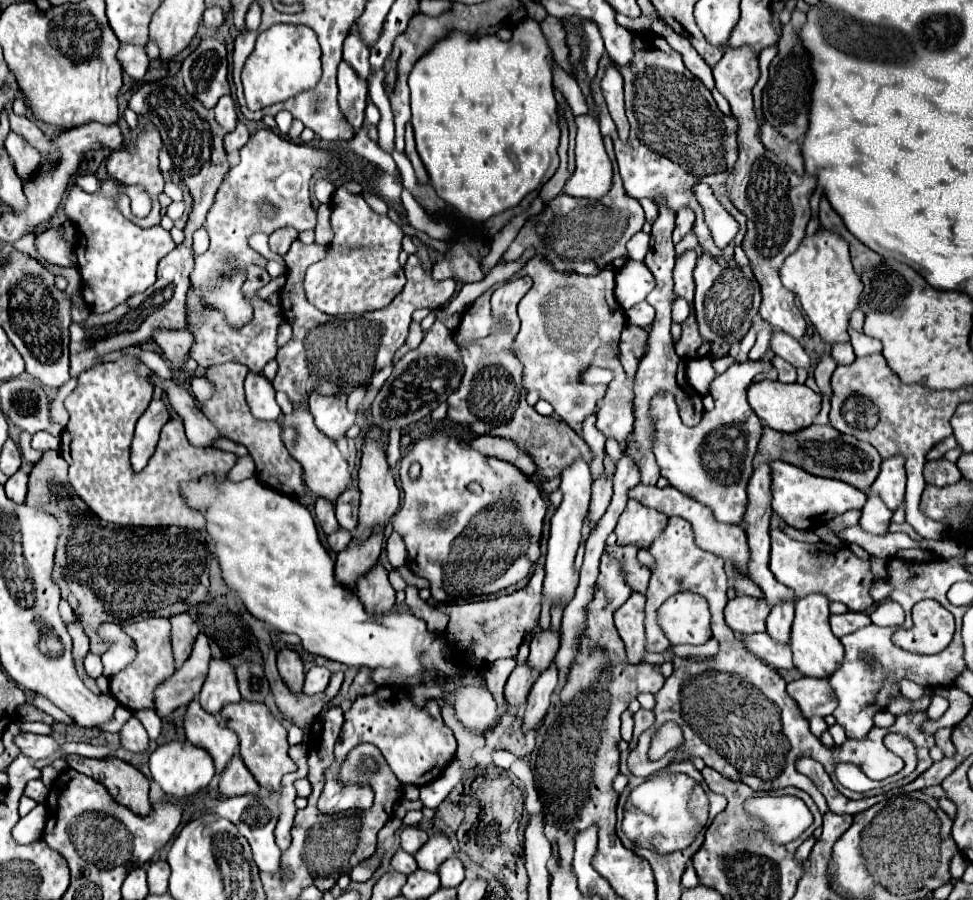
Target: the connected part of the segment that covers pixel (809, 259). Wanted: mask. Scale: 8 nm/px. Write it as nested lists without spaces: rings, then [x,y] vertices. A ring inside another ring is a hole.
[[[821,230],[811,238],[803,238],[799,248],[783,262],[779,276],[783,286],[799,298],[801,308],[809,316],[823,342],[849,342],[849,316],[853,310],[859,308],[863,282],[853,270],[849,258],[849,244],[843,238],[829,230]]]

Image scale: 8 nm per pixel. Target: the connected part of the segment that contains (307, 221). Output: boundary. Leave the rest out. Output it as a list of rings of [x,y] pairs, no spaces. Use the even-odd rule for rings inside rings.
[[[269,128],[257,130],[249,138],[241,150],[241,162],[227,172],[221,190],[217,190],[215,202],[205,220],[205,230],[211,236],[211,244],[205,254],[195,256],[195,270],[191,274],[191,286],[199,290],[209,308],[215,308],[225,316],[231,328],[241,328],[253,318],[249,298],[241,294],[245,282],[243,262],[251,262],[261,268],[267,266],[267,260],[249,246],[249,236],[255,232],[271,234],[283,226],[292,226],[299,233],[313,230],[317,218],[309,200],[309,182],[317,172],[331,172],[343,160],[345,158],[341,154],[323,148],[293,144]],[[261,200],[271,200],[277,204],[277,218],[259,216],[255,208]]]

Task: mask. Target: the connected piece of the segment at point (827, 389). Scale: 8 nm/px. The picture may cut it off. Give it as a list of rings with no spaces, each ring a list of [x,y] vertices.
[[[823,356],[821,362],[819,362],[817,368],[815,368],[815,382],[817,382],[821,394],[823,394],[823,396],[829,396],[829,398],[831,398],[831,394],[833,394],[829,380],[831,380],[831,374],[833,374],[835,368],[837,368],[837,364],[835,364],[835,360],[833,360],[831,356]]]

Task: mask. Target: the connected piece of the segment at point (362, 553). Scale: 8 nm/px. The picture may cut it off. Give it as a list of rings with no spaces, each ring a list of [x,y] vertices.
[[[377,530],[369,540],[359,542],[351,540],[349,548],[337,554],[335,562],[335,578],[339,584],[343,584],[349,590],[355,590],[357,576],[363,576],[377,564],[377,558],[381,554],[383,544],[383,532]]]

